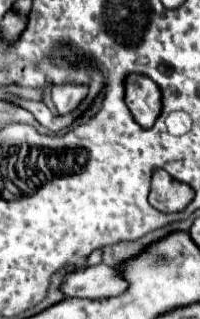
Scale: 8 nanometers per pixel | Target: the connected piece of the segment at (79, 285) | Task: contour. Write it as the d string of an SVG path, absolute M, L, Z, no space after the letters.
M99 263L83 271L73 269L71 273L65 273L59 289L67 297L99 299L99 297L111 297L123 293L127 289L127 283L117 275L113 267Z

